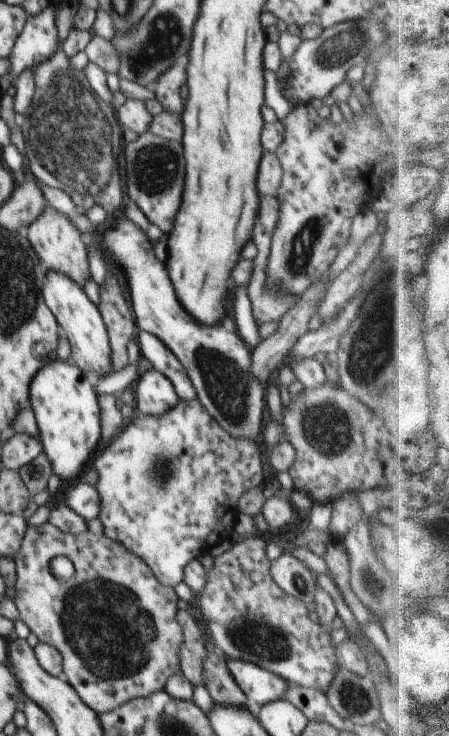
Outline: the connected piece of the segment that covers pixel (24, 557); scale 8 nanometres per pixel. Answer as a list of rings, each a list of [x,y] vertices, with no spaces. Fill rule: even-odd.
[[[43,523],[40,526],[28,527],[25,532],[25,537],[21,544],[16,558],[15,589],[16,600],[15,604],[20,613],[20,618],[27,624],[28,628],[36,634],[40,643],[46,643],[53,646],[58,652],[61,652],[63,658],[63,671],[65,679],[74,688],[80,698],[92,709],[96,714],[102,715],[110,711],[120,708],[123,704],[130,702],[132,699],[149,697],[151,694],[158,691],[164,691],[167,681],[176,673],[181,672],[179,665],[179,652],[184,642],[184,635],[182,627],[177,619],[178,600],[174,587],[164,586],[154,576],[153,570],[144,562],[144,559],[133,552],[130,552],[122,543],[116,542],[104,533],[95,534],[91,531],[83,532],[82,534],[69,533],[60,530],[52,523]],[[55,556],[68,557],[75,566],[76,572],[66,580],[56,579],[50,573],[50,560]]]

